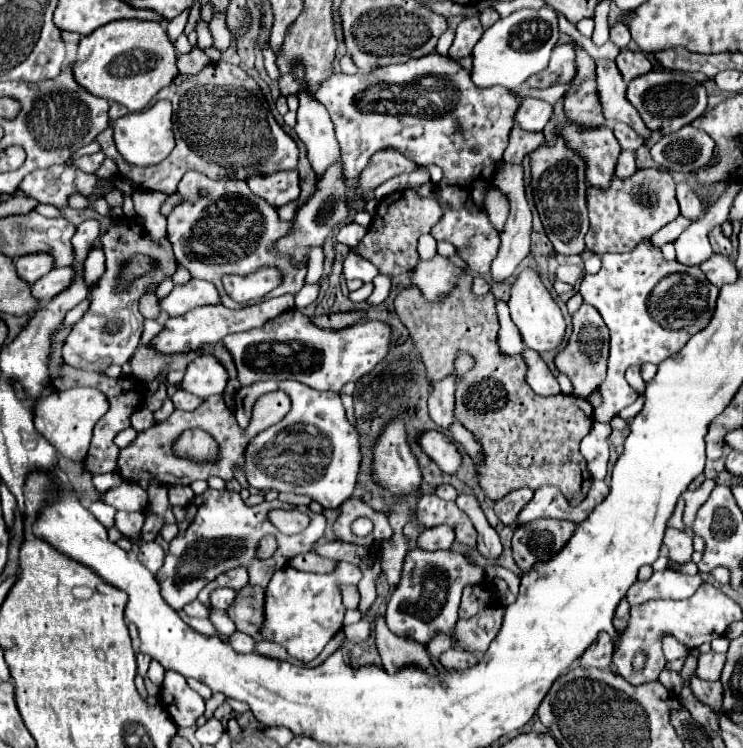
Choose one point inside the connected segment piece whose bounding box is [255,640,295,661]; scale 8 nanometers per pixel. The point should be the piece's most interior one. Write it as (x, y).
(266, 648)

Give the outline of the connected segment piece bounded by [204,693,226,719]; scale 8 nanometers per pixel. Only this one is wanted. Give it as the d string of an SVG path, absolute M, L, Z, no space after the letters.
M214 693L212 697L205 703L205 713L206 719L213 717L215 710L226 701L226 696L222 693Z

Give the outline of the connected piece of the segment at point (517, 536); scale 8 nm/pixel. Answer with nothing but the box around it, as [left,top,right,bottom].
[513,519,575,573]

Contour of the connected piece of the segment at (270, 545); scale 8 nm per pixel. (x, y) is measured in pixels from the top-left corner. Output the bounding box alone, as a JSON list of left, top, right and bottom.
[259,537,277,559]

